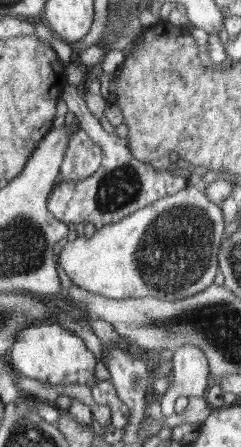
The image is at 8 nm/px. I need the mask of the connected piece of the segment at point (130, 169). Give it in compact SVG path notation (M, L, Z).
M70 84L65 86L63 100L66 102L68 110L76 116L79 128L85 131L93 142L100 144L101 150L104 151L104 158L103 164L89 178L79 182L63 180L52 190L52 195L48 198L48 209L55 218L63 223L69 222L74 225L90 221L98 230L107 224L112 225L125 220L139 209L152 205L161 198L169 197L175 192L179 193L179 190L185 188L185 178L175 180L175 178L171 178L171 174L141 162L133 155L129 139L106 132L101 127L99 119L91 113L89 106L80 96L79 87Z

